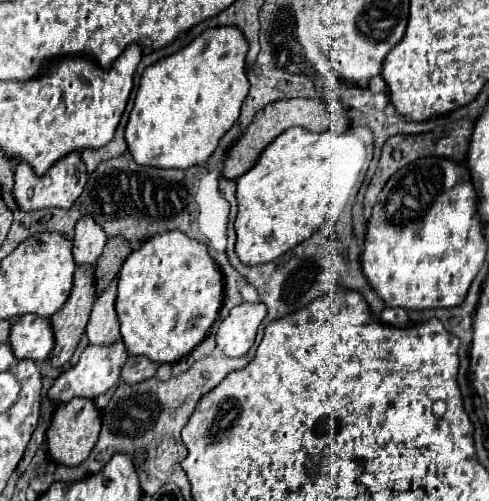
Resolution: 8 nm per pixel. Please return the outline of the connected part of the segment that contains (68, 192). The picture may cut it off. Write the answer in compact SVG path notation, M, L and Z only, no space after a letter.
M72 151L58 159L44 175L36 175L34 169L28 163L18 163L16 173L14 173L14 197L20 209L24 211L34 211L34 209L44 209L44 207L60 207L60 209L70 209L72 203L80 197L86 185L86 167L82 163L80 151Z

